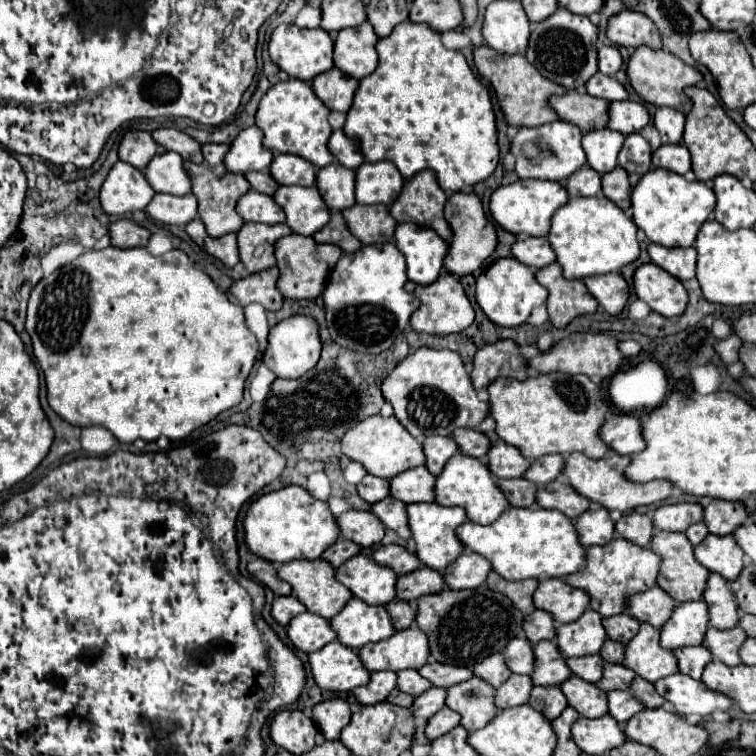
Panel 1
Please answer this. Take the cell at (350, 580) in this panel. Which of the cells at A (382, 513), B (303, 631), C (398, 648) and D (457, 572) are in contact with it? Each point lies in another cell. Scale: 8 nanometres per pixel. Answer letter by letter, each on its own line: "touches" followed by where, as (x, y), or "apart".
A: apart
B: apart
C: apart
D: apart

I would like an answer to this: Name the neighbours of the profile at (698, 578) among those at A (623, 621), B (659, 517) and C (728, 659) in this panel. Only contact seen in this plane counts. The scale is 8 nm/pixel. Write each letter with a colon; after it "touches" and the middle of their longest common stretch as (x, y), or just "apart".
A: apart
B: touches (669, 531)
C: apart

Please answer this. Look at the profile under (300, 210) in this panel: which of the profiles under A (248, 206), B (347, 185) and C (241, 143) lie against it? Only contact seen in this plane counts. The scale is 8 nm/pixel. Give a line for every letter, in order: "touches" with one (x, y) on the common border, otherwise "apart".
A: touches (281, 207)
B: touches (323, 197)
C: apart

